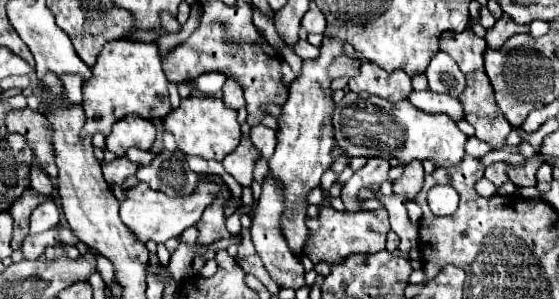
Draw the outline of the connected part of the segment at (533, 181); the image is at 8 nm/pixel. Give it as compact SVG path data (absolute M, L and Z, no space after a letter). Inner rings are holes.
M538 157L528 158L522 166L510 166L508 177L517 187L530 187L537 184L536 173L543 163Z

